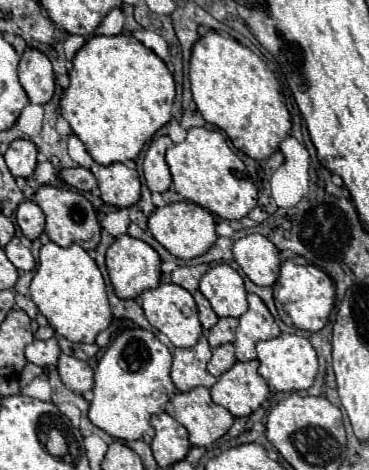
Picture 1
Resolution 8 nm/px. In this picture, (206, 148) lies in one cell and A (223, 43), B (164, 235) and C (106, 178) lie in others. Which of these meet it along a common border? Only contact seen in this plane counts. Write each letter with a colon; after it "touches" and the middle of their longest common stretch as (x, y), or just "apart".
A: touches (219, 131)
B: touches (199, 205)
C: apart

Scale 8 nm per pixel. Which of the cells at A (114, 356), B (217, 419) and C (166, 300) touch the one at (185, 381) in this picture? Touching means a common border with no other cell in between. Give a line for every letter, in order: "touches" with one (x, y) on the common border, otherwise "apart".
A: touches (170, 375)
B: touches (194, 388)
C: touches (191, 346)

